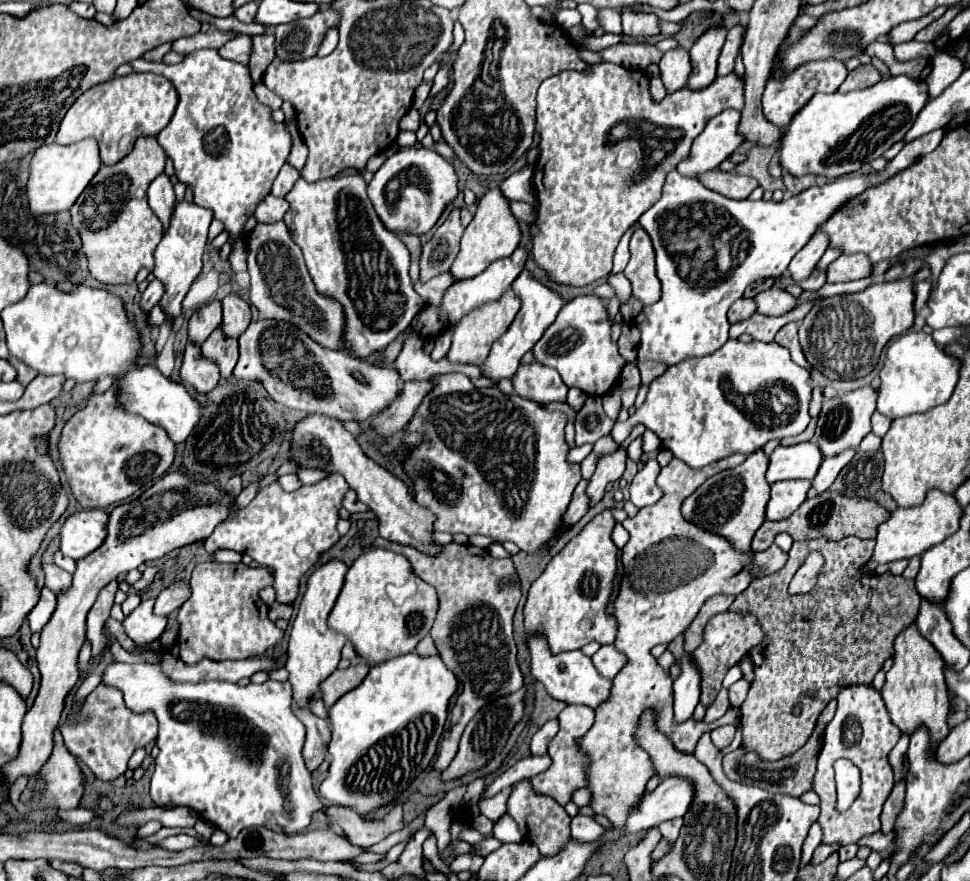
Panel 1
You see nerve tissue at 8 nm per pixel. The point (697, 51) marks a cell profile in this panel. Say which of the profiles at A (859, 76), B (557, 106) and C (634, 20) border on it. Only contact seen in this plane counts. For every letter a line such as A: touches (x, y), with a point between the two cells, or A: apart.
A: apart
B: touches (701, 88)
C: apart

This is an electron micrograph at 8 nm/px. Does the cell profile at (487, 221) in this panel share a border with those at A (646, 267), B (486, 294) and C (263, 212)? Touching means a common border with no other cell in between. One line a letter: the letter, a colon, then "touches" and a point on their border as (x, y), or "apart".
A: apart
B: touches (488, 266)
C: apart

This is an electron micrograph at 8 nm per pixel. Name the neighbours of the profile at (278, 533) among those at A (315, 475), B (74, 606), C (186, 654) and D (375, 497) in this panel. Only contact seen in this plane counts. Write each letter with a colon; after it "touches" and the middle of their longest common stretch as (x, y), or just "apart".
A: touches (315, 482)
B: touches (213, 530)
C: touches (269, 571)
D: touches (343, 477)

